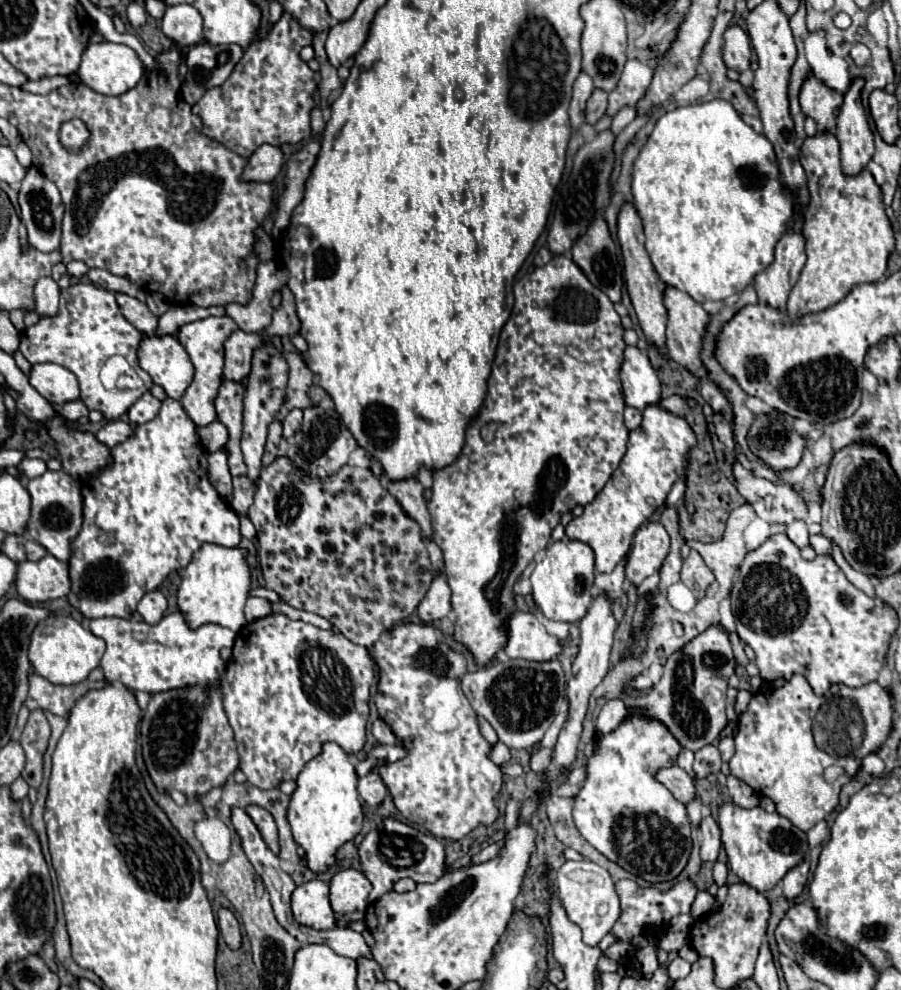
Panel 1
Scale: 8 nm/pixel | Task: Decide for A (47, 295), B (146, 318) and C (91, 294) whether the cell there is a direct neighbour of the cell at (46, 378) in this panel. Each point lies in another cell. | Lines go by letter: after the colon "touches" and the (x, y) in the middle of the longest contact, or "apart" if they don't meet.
A: apart
B: apart
C: touches (65, 368)

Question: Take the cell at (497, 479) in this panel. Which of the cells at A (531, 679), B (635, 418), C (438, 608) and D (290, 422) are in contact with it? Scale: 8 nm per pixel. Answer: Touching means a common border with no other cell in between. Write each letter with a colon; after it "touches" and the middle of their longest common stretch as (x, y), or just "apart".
A: touches (490, 662)
B: touches (623, 419)
C: touches (449, 588)
D: apart

